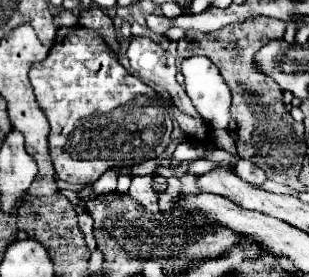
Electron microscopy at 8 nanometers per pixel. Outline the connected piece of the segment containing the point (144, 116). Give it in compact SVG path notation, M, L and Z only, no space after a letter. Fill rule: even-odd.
M60 28L44 62L34 64L30 82L38 106L50 124L50 156L60 180L70 184L94 184L108 168L132 168L144 160L160 158L170 142L172 120L166 100L142 80L126 72L106 42L90 28Z

